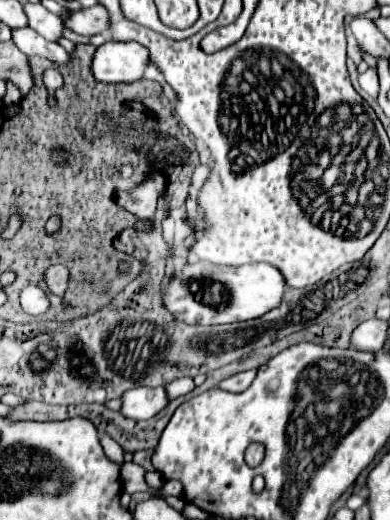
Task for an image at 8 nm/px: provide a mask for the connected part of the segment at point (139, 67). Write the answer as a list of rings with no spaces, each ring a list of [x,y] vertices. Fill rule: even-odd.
[[[109,41],[93,57],[93,75],[101,83],[135,83],[149,67],[149,53],[139,43]]]

